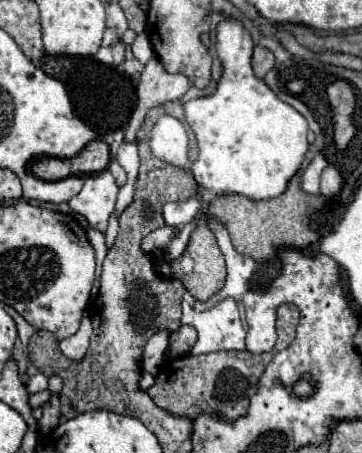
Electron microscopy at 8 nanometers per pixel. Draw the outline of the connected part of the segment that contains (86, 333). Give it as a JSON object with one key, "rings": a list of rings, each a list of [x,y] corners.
{"rings":[[[85,310],[80,323],[79,332],[59,342],[61,352],[63,352],[67,358],[71,358],[71,360],[81,360],[88,351],[92,334],[91,314],[88,310]]]}

